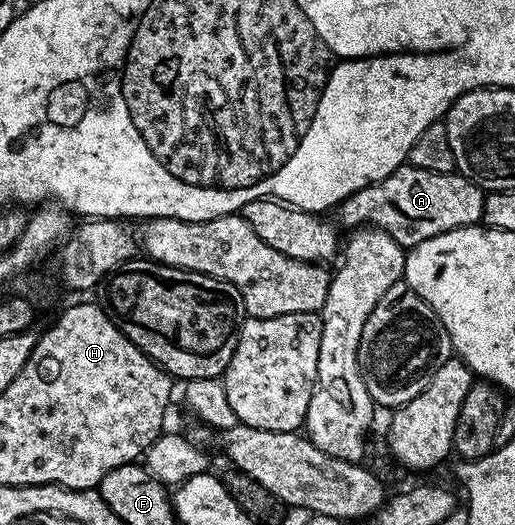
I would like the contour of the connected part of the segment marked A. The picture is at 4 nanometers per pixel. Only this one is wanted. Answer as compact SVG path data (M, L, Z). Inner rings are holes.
M406 162L387 178L341 201L335 209L335 216L338 216L336 219L342 229L378 228L395 238L401 248L408 250L444 232L480 225L485 197L486 193L480 186L463 175L419 170Z

